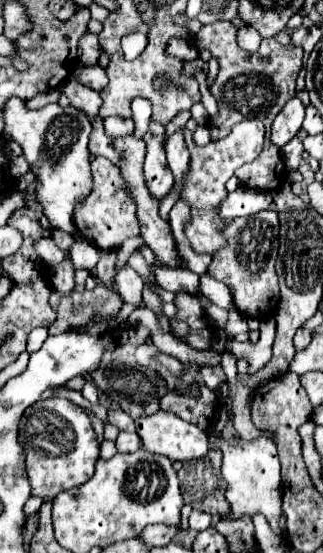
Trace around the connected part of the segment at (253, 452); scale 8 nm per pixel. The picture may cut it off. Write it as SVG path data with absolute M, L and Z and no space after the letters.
M261 437L257 441L243 441L227 443L221 441L223 463L221 474L226 480L225 497L231 505L229 517L239 519L243 515L253 517L255 513L263 513L271 525L271 529L283 535L283 509L281 509L281 495L283 495L283 481L279 475L279 457L277 447L273 441Z

